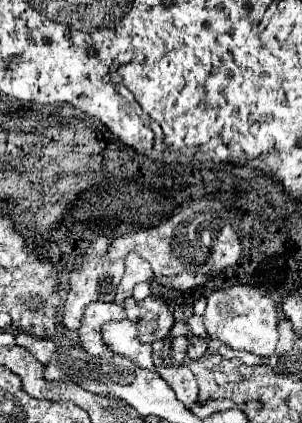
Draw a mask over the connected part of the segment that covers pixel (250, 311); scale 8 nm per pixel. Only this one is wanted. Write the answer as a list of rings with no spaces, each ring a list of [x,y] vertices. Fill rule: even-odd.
[[[236,284],[226,290],[216,290],[208,298],[204,312],[204,326],[210,338],[218,338],[224,344],[230,344],[234,350],[248,350],[258,356],[272,356],[278,342],[280,320],[282,316],[276,302],[248,284]]]

